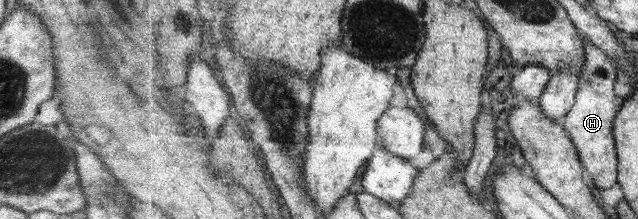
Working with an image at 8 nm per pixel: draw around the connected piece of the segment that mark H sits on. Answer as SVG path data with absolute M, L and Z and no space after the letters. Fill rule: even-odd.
M585 39L586 63L583 66L576 103L562 121L577 147L590 183L597 189L613 188L618 183L618 150L614 137L614 120L621 108L615 94L617 68L609 55L592 40Z

